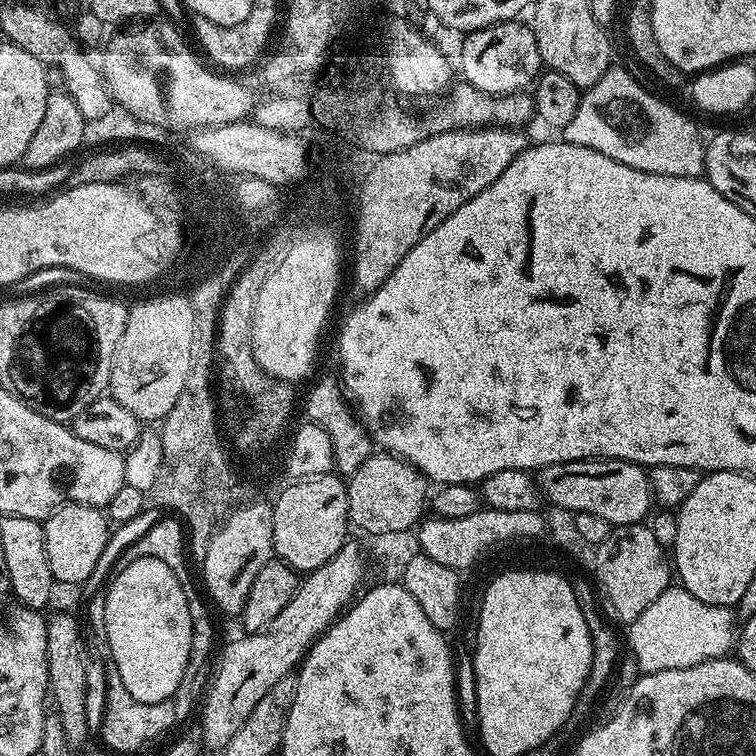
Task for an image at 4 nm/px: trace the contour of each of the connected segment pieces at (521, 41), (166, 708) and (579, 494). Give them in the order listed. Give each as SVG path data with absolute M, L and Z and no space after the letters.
M505 22L480 28L463 37L464 45L460 48L460 72L463 83L474 86L491 96L505 96L511 92L524 92L542 71L542 61L538 54L538 42L527 23Z
M106 650L101 651L98 661L105 672L105 708L98 736L104 739L106 747L113 748L116 752L136 752L139 748L146 747L151 740L158 739L163 732L170 731L174 726L177 727L178 721L174 714L172 700L153 704L138 702L138 698L133 698L130 690L122 686L122 674L118 674L118 666L112 655Z
M571 460L565 464L551 464L539 469L538 487L541 497L556 508L565 508L568 514L585 512L598 514L614 526L639 524L653 511L652 484L648 472L629 460Z

